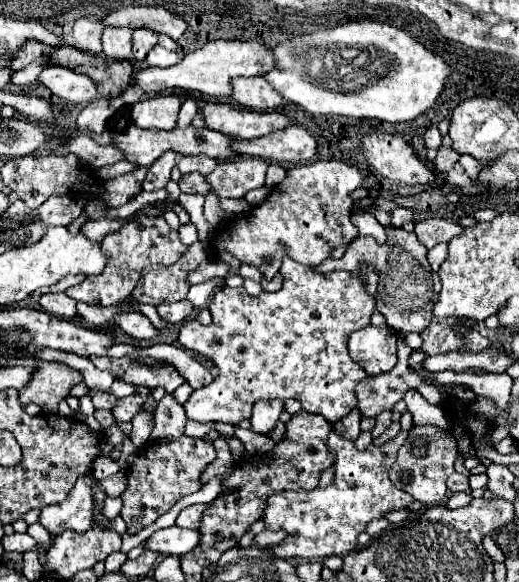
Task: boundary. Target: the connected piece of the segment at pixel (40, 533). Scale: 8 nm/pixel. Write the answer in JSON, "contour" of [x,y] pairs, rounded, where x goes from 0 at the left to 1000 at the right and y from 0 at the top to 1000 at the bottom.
{"contour":[[[64,899],[64,902],[56,902],[52,916],[56,916],[79,940],[87,940],[87,947],[91,947],[91,943],[98,940],[98,933],[102,933],[102,919],[98,919],[79,899]]]}

